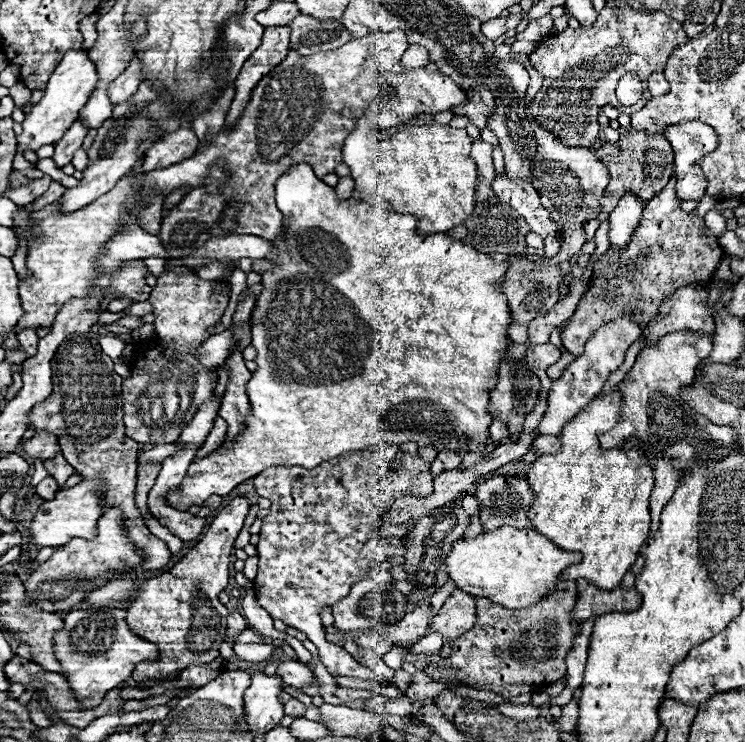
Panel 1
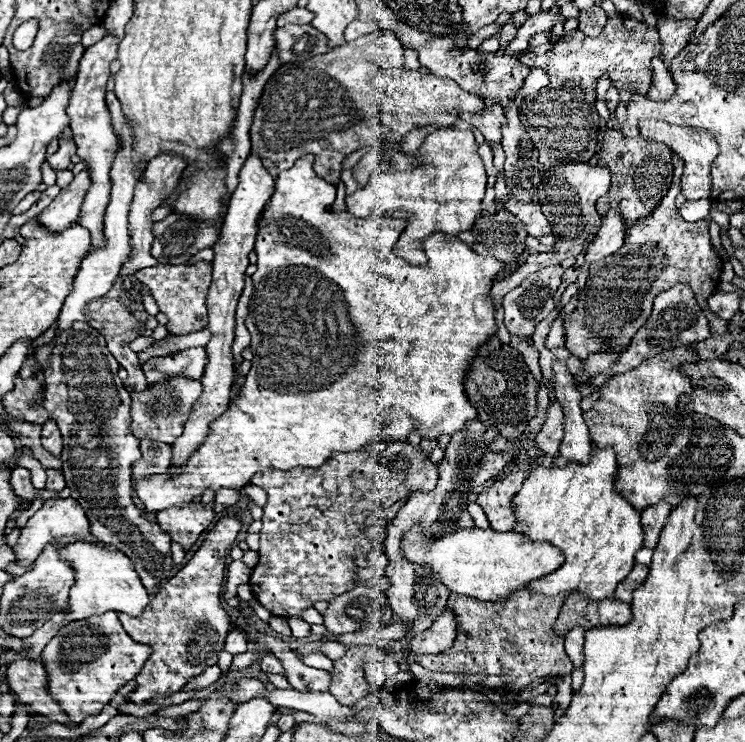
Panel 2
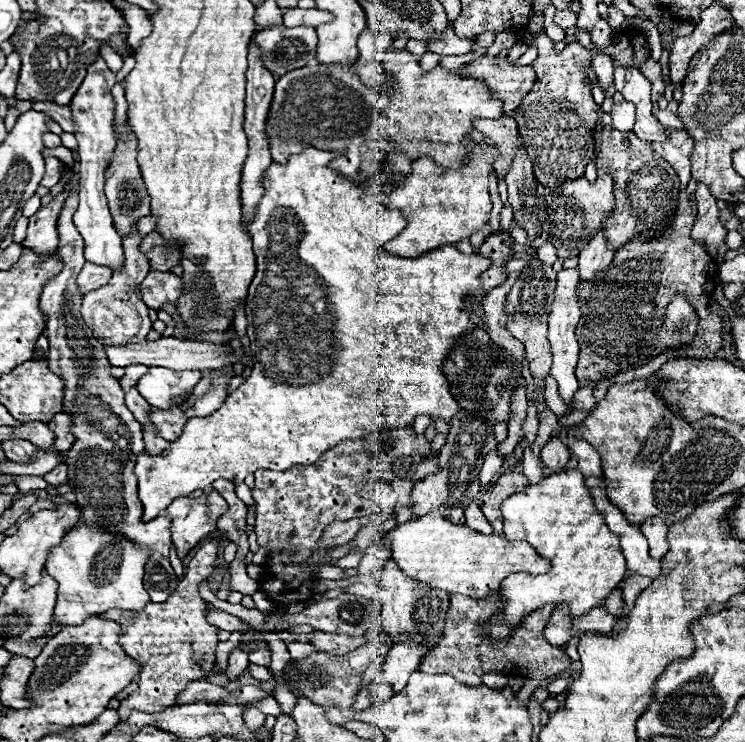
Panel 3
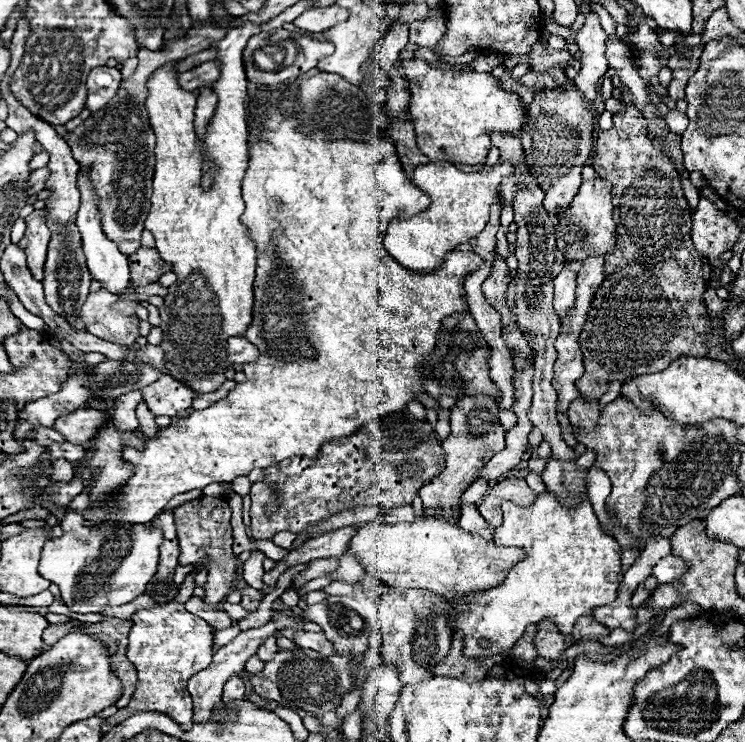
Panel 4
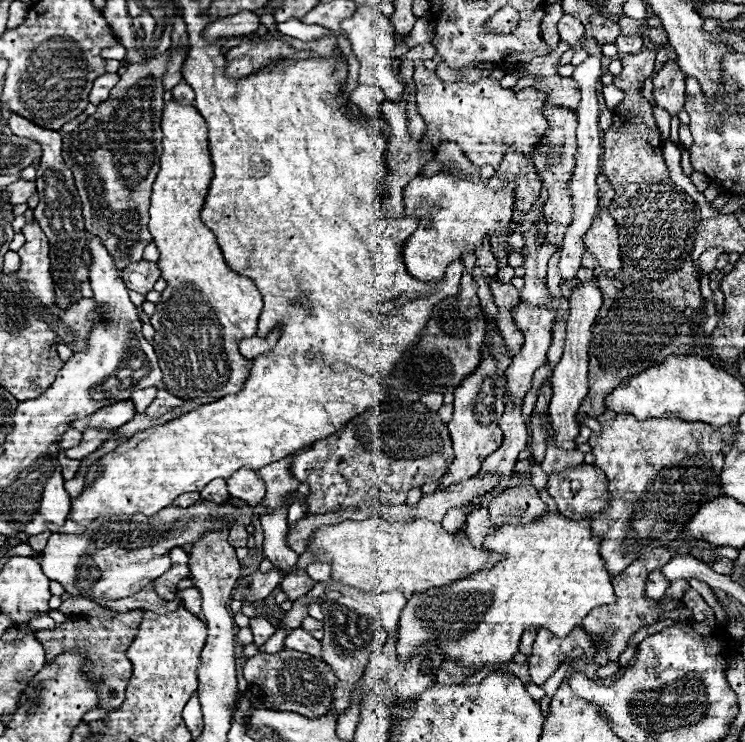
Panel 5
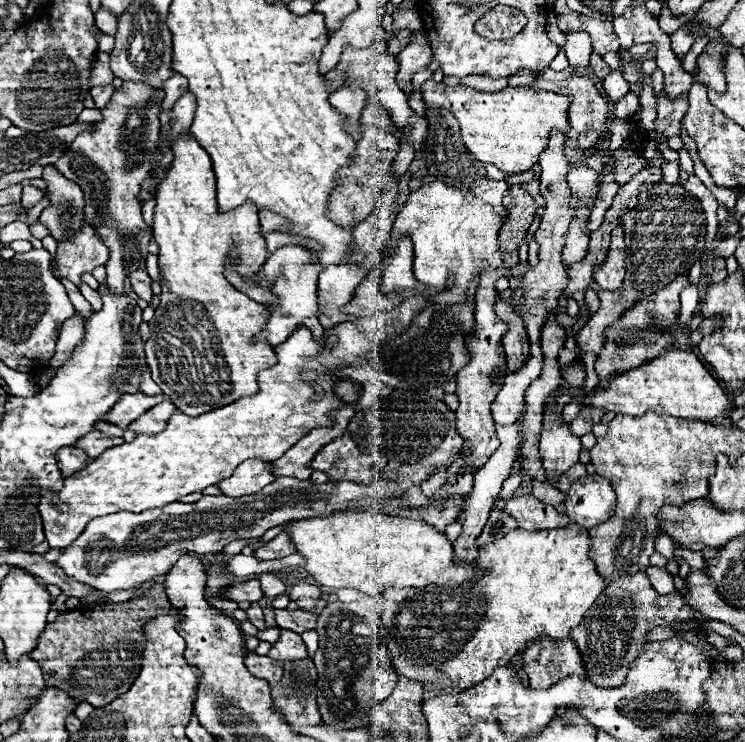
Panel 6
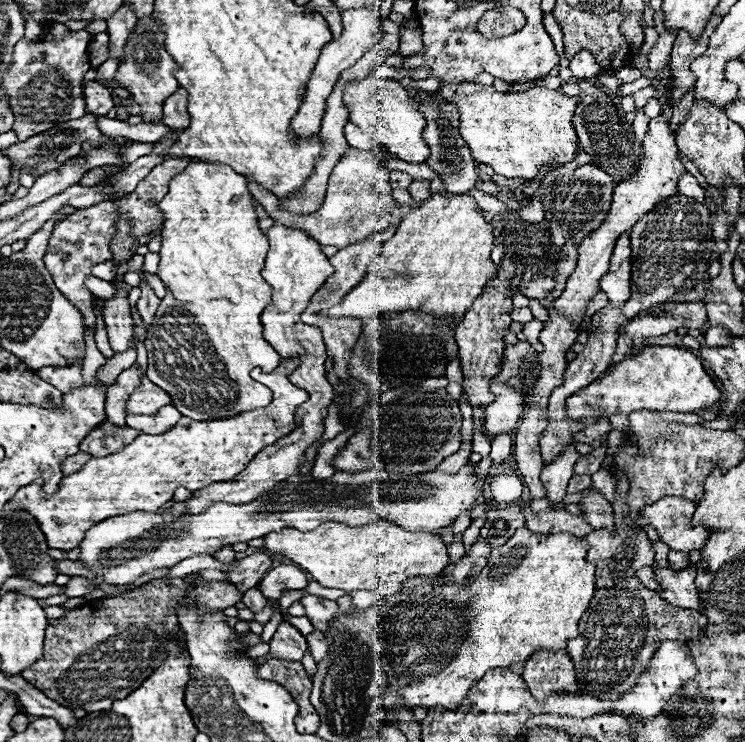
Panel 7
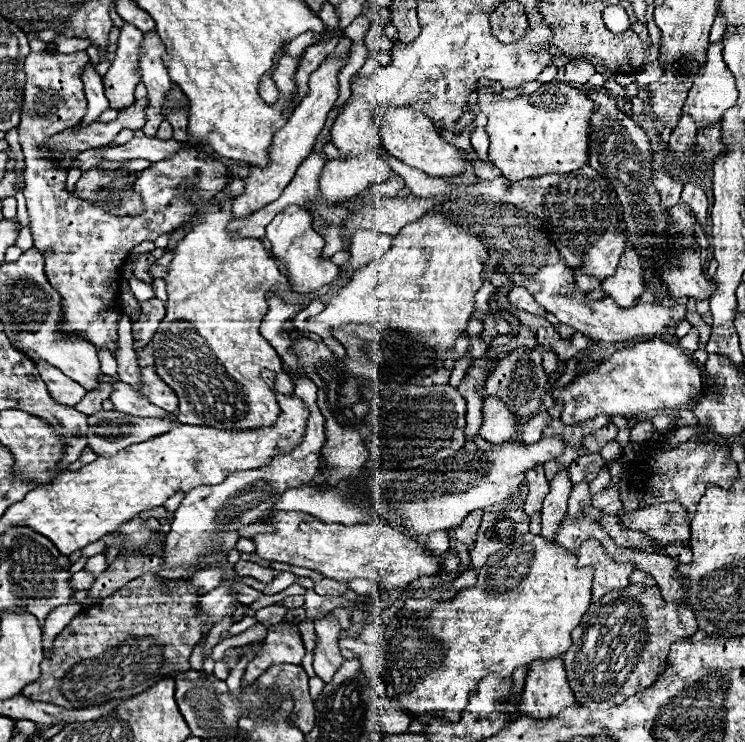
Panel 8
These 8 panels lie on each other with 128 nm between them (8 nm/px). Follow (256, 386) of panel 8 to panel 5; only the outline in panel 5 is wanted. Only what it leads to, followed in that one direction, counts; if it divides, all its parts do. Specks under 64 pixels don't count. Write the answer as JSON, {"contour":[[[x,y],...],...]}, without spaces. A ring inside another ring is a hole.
{"contour":[[[168,102],[162,112],[162,132],[164,132],[164,152],[160,156],[160,172],[154,180],[152,202],[150,202],[150,224],[148,230],[154,236],[154,244],[160,250],[158,268],[166,280],[162,300],[156,304],[150,324],[156,330],[152,340],[158,352],[158,364],[162,370],[162,384],[168,392],[182,400],[204,400],[214,402],[222,396],[240,392],[250,376],[252,360],[242,356],[238,350],[238,340],[256,336],[258,316],[262,310],[262,296],[254,282],[234,274],[228,264],[224,264],[216,236],[200,218],[204,198],[212,180],[212,166],[206,148],[206,124],[194,106],[180,106],[178,102]]]}

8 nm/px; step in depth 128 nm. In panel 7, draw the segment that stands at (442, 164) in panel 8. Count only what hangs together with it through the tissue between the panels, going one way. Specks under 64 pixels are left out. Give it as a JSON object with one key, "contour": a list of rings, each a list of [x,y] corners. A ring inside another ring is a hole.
{"contour":[[[368,76],[362,82],[346,86],[344,102],[350,108],[350,122],[376,142],[382,142],[390,154],[410,164],[424,164],[428,160],[430,148],[422,140],[426,120],[422,112],[418,112],[418,102],[408,96],[402,84],[396,80],[380,80],[376,76]]]}

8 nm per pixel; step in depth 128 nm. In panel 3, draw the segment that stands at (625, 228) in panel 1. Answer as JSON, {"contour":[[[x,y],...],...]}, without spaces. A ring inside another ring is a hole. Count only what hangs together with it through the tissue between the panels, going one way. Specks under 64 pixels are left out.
{"contour":[[[604,230],[598,232],[590,244],[578,254],[578,274],[580,274],[580,280],[594,280],[596,274],[600,274],[602,270],[606,270],[610,266],[614,258],[614,252],[608,250],[606,246],[606,236],[604,236]]]}

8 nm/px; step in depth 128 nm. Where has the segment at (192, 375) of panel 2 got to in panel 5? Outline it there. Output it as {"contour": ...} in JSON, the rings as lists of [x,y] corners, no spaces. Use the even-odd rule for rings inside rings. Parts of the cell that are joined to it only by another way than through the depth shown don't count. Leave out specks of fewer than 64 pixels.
{"contour":[[[160,388],[156,394],[156,400],[146,408],[144,414],[146,416],[162,416],[174,408],[180,408],[182,404],[184,404],[184,400],[178,400],[176,396],[170,396],[164,388]]]}

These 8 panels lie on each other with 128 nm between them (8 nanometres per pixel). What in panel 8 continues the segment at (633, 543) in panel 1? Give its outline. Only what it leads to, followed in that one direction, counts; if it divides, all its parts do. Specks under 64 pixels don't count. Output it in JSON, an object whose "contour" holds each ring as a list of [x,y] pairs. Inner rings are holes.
{"contour":[[[528,532],[502,552],[492,554],[478,574],[478,584],[474,588],[462,588],[456,598],[448,602],[406,598],[386,626],[388,650],[380,672],[392,708],[406,712],[426,726],[438,716],[454,722],[458,720],[458,712],[466,708],[468,694],[474,692],[486,674],[494,672],[500,678],[508,678],[516,668],[528,666],[534,660],[562,656],[572,646],[570,632],[580,624],[590,606],[592,572],[592,568],[576,568],[576,554]]]}

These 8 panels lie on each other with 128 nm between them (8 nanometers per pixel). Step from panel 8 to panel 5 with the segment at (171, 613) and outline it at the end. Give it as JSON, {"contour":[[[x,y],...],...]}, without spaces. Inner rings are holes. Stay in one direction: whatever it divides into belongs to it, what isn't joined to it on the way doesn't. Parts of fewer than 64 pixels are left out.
{"contour":[[[272,570],[272,572],[254,572],[246,578],[240,578],[234,590],[234,600],[240,602],[258,602],[266,600],[274,588],[282,582],[282,572]],[[144,610],[116,612],[110,616],[90,616],[90,614],[70,614],[66,622],[58,622],[52,630],[36,630],[36,640],[46,652],[46,662],[54,662],[58,654],[80,650],[86,654],[88,664],[84,668],[90,680],[98,680],[98,708],[114,710],[124,702],[124,690],[132,676],[132,662],[126,656],[130,642],[138,634]]]}

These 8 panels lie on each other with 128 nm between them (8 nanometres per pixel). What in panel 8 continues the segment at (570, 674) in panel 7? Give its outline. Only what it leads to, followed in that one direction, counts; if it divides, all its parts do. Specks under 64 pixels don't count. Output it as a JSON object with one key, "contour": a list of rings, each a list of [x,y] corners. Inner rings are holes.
{"contour":[[[536,660],[528,666],[526,688],[518,704],[522,716],[548,720],[574,704],[562,660]]]}

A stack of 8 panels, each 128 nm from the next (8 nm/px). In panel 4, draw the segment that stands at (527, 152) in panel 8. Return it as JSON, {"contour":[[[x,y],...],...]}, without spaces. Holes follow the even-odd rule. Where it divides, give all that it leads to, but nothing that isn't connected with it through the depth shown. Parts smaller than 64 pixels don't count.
{"contour":[[[404,60],[400,64],[406,70],[406,76],[410,82],[410,92],[412,92],[410,116],[414,120],[416,140],[418,144],[422,144],[418,148],[422,148],[422,152],[426,152],[426,156],[430,156],[432,160],[456,160],[468,166],[484,164],[492,146],[490,144],[492,132],[518,136],[522,126],[526,124],[526,118],[528,118],[526,104],[520,100],[518,94],[502,90],[498,78],[494,78],[492,74],[482,74],[482,72],[458,74],[452,70],[436,70],[424,60]]]}

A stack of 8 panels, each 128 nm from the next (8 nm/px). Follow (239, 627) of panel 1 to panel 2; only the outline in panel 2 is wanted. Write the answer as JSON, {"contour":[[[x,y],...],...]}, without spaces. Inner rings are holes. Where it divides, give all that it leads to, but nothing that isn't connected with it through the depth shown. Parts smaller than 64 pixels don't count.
{"contour":[[[230,630],[228,632],[228,638],[226,638],[226,650],[232,654],[232,656],[238,656],[238,654],[244,654],[248,650],[248,642],[246,638],[238,632],[238,630]]]}

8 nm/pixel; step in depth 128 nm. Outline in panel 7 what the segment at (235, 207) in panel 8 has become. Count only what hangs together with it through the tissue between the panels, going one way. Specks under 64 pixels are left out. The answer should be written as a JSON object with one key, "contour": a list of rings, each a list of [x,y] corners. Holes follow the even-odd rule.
{"contour":[[[378,4],[370,6],[370,8],[354,8],[354,10],[346,10],[342,14],[342,22],[344,22],[344,30],[342,36],[330,44],[326,44],[320,52],[320,58],[312,70],[312,76],[306,84],[306,94],[302,100],[302,106],[298,110],[298,114],[292,118],[290,122],[290,132],[296,138],[310,138],[312,134],[320,132],[322,126],[322,118],[326,112],[326,100],[332,94],[340,74],[354,66],[374,44],[376,44],[376,36],[380,34],[380,18],[378,18]]]}

